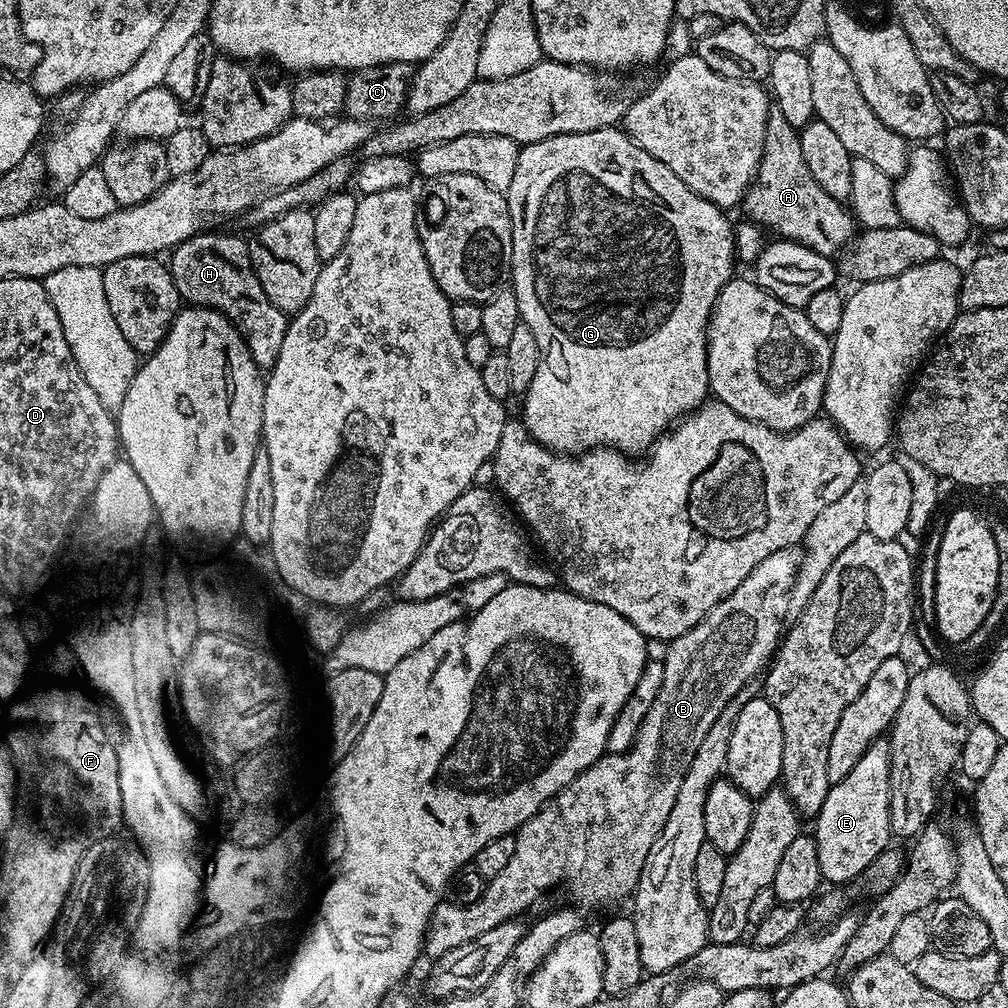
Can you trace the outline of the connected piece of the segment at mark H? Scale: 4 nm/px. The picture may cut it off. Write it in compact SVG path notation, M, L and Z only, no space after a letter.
M201 231L171 249L172 260L169 259L167 265L174 286L181 301L192 306L212 308L227 317L240 331L255 364L267 370L277 360L278 351L282 348L289 317L278 306L274 306L270 298L266 298L266 290L262 290L262 282L258 282L252 266L248 240L231 236L228 232L208 231Z

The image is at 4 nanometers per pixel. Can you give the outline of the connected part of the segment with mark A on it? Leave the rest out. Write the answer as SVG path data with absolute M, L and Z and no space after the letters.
M775 110L768 113L764 153L752 185L744 194L743 208L751 223L797 244L805 244L829 258L843 252L858 232L853 213L814 182L814 174L810 174L810 166L806 166L806 158L802 155L799 131L791 128L786 118Z

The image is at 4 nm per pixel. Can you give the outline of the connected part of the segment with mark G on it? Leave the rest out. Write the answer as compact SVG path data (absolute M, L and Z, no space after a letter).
M616 126L551 136L523 145L514 170L514 182L510 182L506 199L512 219L510 290L516 295L520 319L530 326L540 351L538 370L534 370L534 378L522 396L524 428L543 448L561 454L590 452L593 448L615 448L625 454L647 453L669 431L673 422L696 411L709 399L708 320L712 317L712 307L722 286L726 286L734 276L732 262L737 259L737 253L733 222L724 217L727 215L716 204L687 188L670 166L646 154L646 150L637 146L627 132Z

